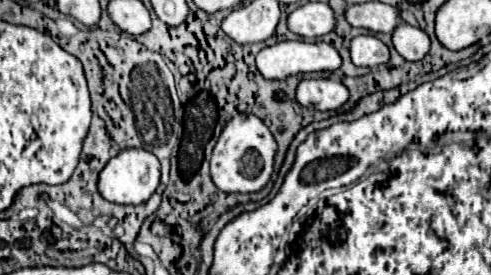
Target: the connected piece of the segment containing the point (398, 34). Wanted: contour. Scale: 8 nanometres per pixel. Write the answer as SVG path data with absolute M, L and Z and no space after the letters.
M401 24L393 32L393 46L407 62L419 62L427 56L431 40L421 28L411 24Z

